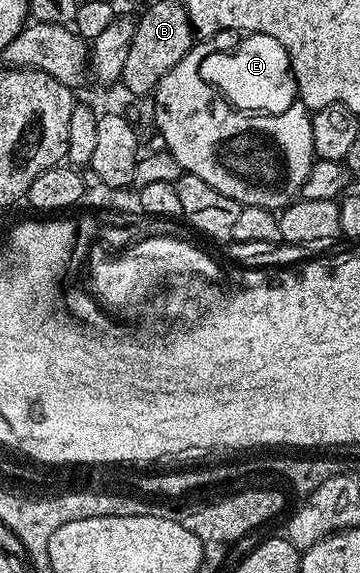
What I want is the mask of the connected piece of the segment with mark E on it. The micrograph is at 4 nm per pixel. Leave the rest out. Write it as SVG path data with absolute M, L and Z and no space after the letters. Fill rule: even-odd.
M246 34L235 49L217 50L205 56L200 77L213 86L233 108L242 112L283 114L297 100L297 80L290 67L286 48L271 35Z

